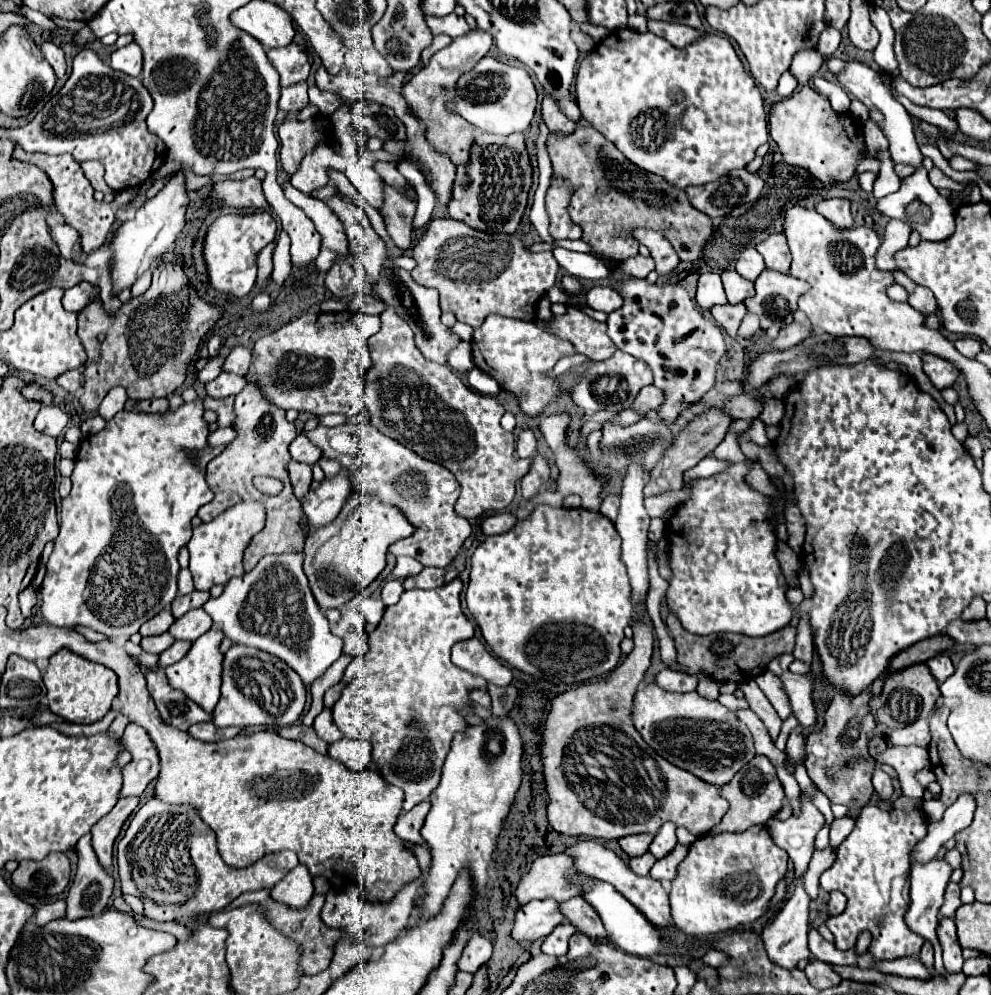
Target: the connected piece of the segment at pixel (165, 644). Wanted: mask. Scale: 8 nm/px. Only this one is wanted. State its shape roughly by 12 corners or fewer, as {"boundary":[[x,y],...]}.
{"boundary":[[170,633],[144,637],[140,647],[160,655],[174,643]]}

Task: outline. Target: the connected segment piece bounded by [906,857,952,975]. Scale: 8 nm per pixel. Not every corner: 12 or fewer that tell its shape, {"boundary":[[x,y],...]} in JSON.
{"boundary":[[946,859],[914,863],[906,923],[932,941],[945,974],[937,937],[938,909],[952,867]]}

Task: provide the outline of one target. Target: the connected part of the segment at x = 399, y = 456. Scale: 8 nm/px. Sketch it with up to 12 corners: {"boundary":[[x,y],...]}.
{"boundary":[[370,423],[304,433],[352,471],[352,491],[404,511],[390,547],[448,567],[470,537],[460,487]]}

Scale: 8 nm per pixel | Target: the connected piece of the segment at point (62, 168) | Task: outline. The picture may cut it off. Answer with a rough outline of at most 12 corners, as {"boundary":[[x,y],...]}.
{"boundary":[[26,153],[14,159],[50,177],[62,221],[80,233],[84,253],[102,247],[136,187],[98,203],[72,155]]}

